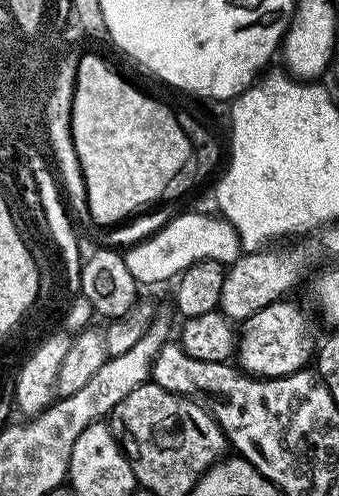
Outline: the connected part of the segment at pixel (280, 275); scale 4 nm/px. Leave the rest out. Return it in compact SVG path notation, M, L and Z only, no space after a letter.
M304 239L293 241L296 243L286 248L273 247L242 252L233 263L227 265L218 301L218 309L223 316L235 324L241 324L248 316L256 316L260 308L268 308L268 304L281 301L287 295L285 293L290 291L318 260L317 242Z

